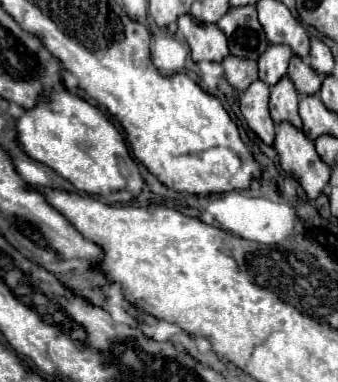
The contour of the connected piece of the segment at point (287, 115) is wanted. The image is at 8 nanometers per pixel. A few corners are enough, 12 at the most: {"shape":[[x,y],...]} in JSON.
{"shape":[[289,78],[271,88],[271,118],[303,128]]}

